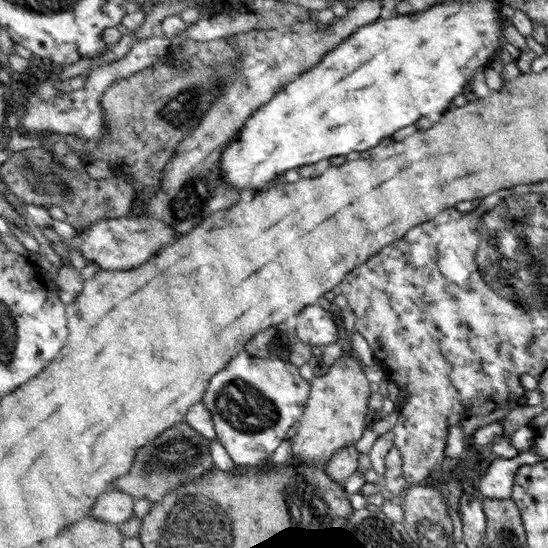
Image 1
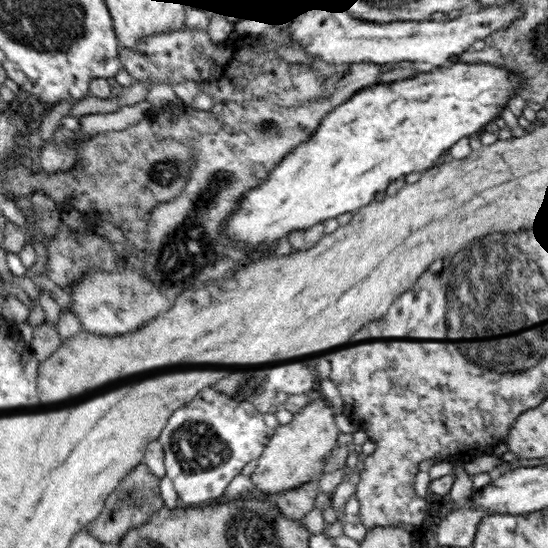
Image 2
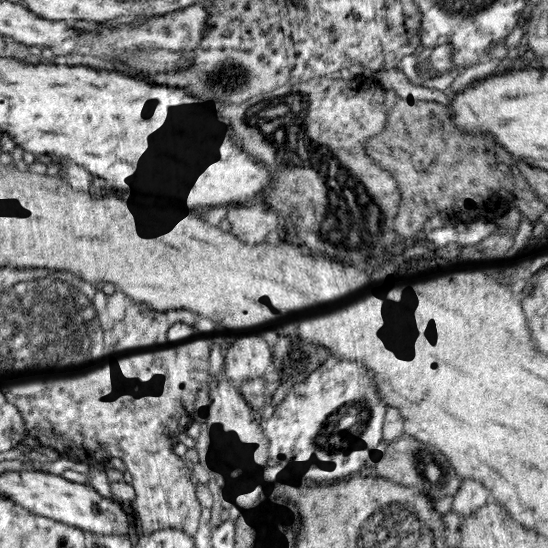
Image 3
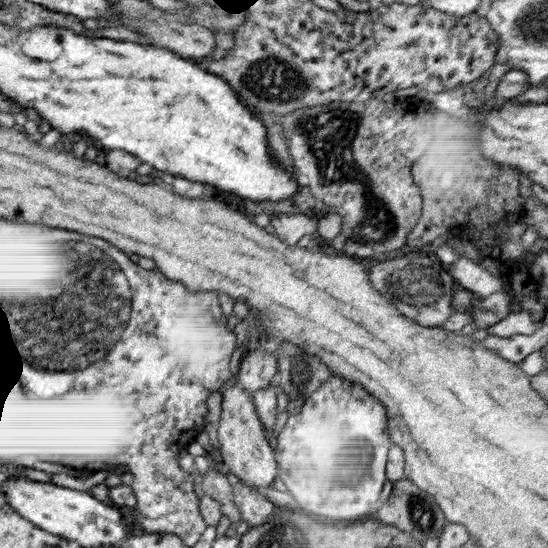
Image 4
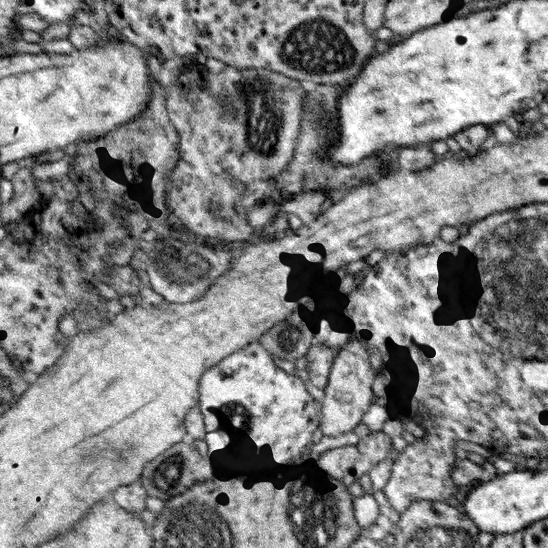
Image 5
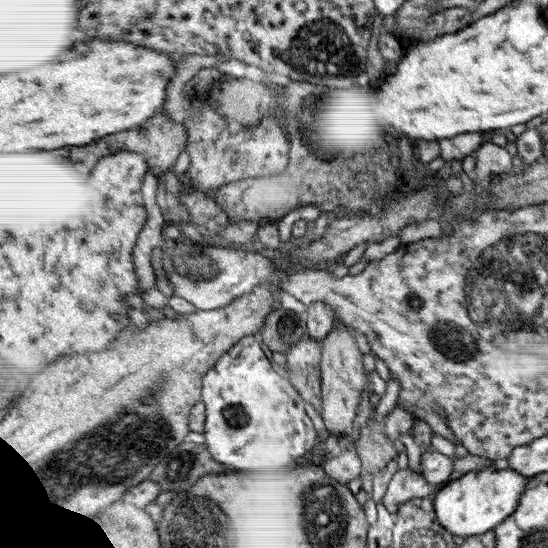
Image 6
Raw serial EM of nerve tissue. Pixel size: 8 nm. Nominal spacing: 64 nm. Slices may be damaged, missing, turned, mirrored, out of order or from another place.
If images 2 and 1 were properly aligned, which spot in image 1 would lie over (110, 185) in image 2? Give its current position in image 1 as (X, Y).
(125, 133)

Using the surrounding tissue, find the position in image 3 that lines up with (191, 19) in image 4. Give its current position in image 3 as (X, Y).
(142, 37)

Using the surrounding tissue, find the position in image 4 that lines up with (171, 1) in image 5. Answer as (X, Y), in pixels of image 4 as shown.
(432, 40)

